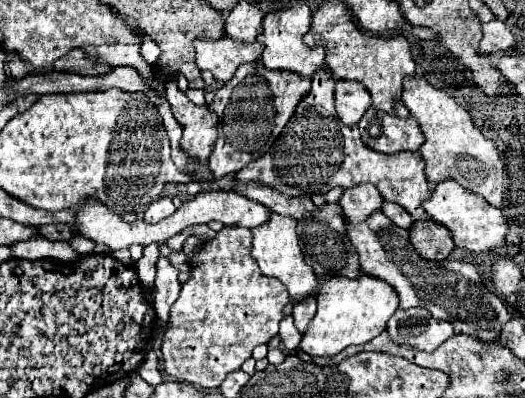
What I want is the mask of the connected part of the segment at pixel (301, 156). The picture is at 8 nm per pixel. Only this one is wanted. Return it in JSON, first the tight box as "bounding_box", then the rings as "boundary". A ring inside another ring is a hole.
{"bounding_box":[233,70,431,220],"boundary":[[[327,70],[315,74],[311,94],[299,104],[299,110],[295,110],[279,140],[265,156],[241,168],[237,174],[233,174],[233,178],[241,184],[259,182],[289,198],[325,194],[331,190],[331,186],[353,188],[357,184],[371,182],[379,188],[387,202],[403,206],[413,220],[431,220],[423,210],[423,202],[431,198],[431,188],[425,178],[425,162],[421,154],[407,152],[387,158],[387,154],[367,150],[359,138],[359,126],[351,128],[339,122],[333,106],[333,90],[335,82]]]}

